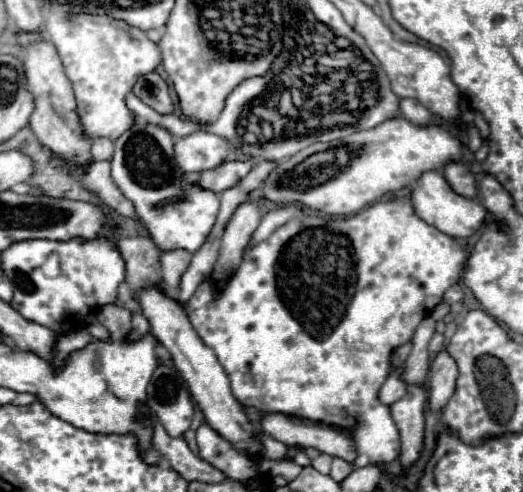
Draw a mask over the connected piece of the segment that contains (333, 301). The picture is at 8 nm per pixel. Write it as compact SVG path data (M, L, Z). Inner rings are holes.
M409 198L377 202L377 204L361 210L359 214L347 216L347 218L307 216L295 206L285 206L279 210L271 210L263 216L259 228L253 234L251 244L247 246L247 250L243 254L243 262L241 262L239 270L227 280L223 290L217 290L211 280L205 280L199 286L199 290L189 300L189 320L193 324L193 328L197 330L199 338L203 340L203 344L215 352L219 364L225 368L229 382L231 382L231 392L239 404L253 406L253 408L257 408L261 412L269 412L269 414L281 412L281 414L289 414L289 416L301 416L307 420L339 426L339 428L351 432L351 436L353 436L355 450L357 450L357 458L355 458L353 466L361 468L361 466L369 466L369 464L389 464L399 458L399 432L391 418L389 406L379 402L379 388L383 386L383 382L387 380L387 376L391 372L391 352L397 346L401 346L403 342L411 340L415 326L419 326L419 322L427 314L431 314L431 310L441 302L445 290L449 286L453 286L455 282L459 282L465 260L467 260L467 256L465 256L463 248L451 236L443 234L435 226L429 226L427 222L423 222L421 218L415 216L413 204ZM273 224L283 224L283 226L273 232Z

